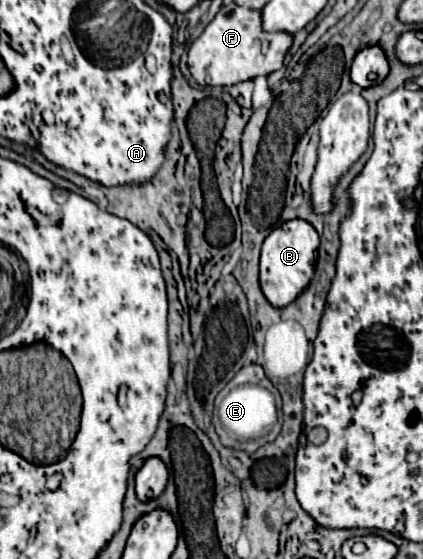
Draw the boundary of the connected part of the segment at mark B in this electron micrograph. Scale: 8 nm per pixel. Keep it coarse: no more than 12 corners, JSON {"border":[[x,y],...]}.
{"border":[[303,219],[263,241],[261,291],[287,307],[313,277],[317,231]]}

